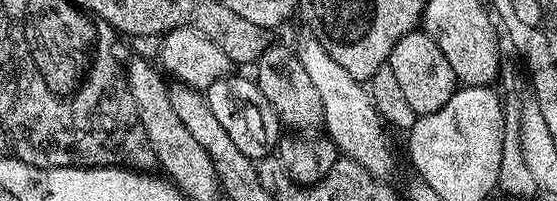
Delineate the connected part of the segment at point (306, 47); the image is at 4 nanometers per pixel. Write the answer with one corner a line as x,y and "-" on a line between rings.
308,34
302,36
297,44
295,43
295,51
303,64
303,70
318,91
319,100
323,105
324,131
342,157
361,164
372,176
388,177
388,172
393,168
393,148
385,137
386,129
381,117
377,115
366,85
351,78
351,74
347,74
347,70
343,70
343,66
339,66
339,62
335,62
327,54
317,39

